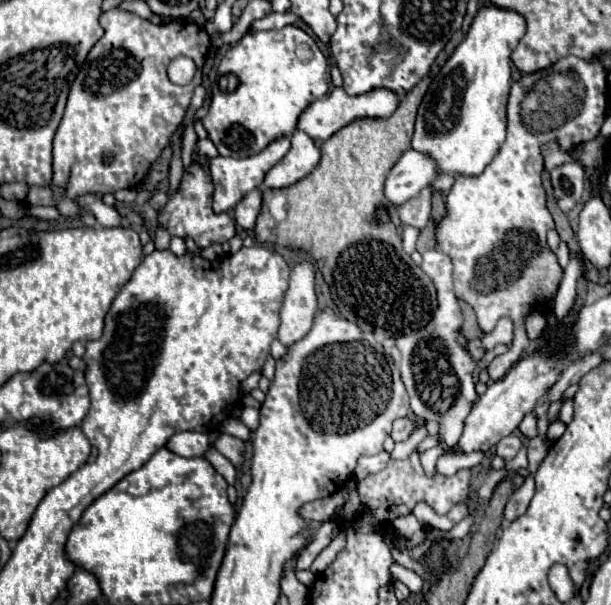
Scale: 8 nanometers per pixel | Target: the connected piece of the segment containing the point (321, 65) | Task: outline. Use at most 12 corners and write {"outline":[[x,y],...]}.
{"outline":[[250,29],[202,123],[220,155],[292,135],[328,89],[304,29]]}

